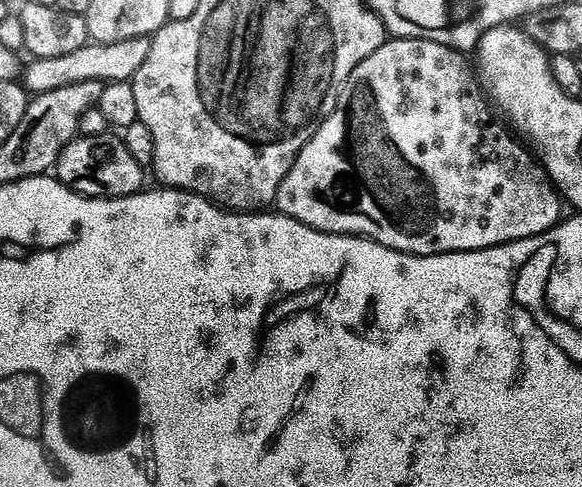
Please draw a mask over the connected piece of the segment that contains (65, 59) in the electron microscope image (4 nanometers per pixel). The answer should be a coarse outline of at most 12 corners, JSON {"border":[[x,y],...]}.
{"border":[[150,37],[88,43],[22,70],[28,94],[73,83],[130,82]]}

